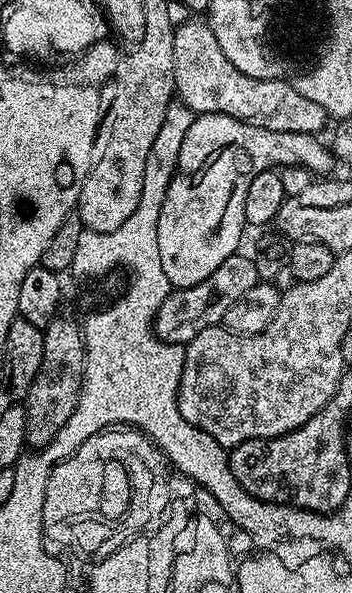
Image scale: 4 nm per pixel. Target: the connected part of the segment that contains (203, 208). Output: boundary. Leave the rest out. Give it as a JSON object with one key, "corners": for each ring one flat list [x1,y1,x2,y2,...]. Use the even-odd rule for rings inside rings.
{"corners":[[199,114,194,119,184,144,180,144,178,166,174,169,164,204,160,208,160,220,156,228,156,244,160,248,160,264,164,264,164,276,168,276,171,287,195,286,200,284,228,256,239,253,242,242,243,223,240,221,240,207,244,196,248,196,248,184,252,176,271,168,302,166,314,176,326,176,336,159,331,147,322,143,321,137,300,132,272,132,268,128,241,122,239,118,223,114]]}

